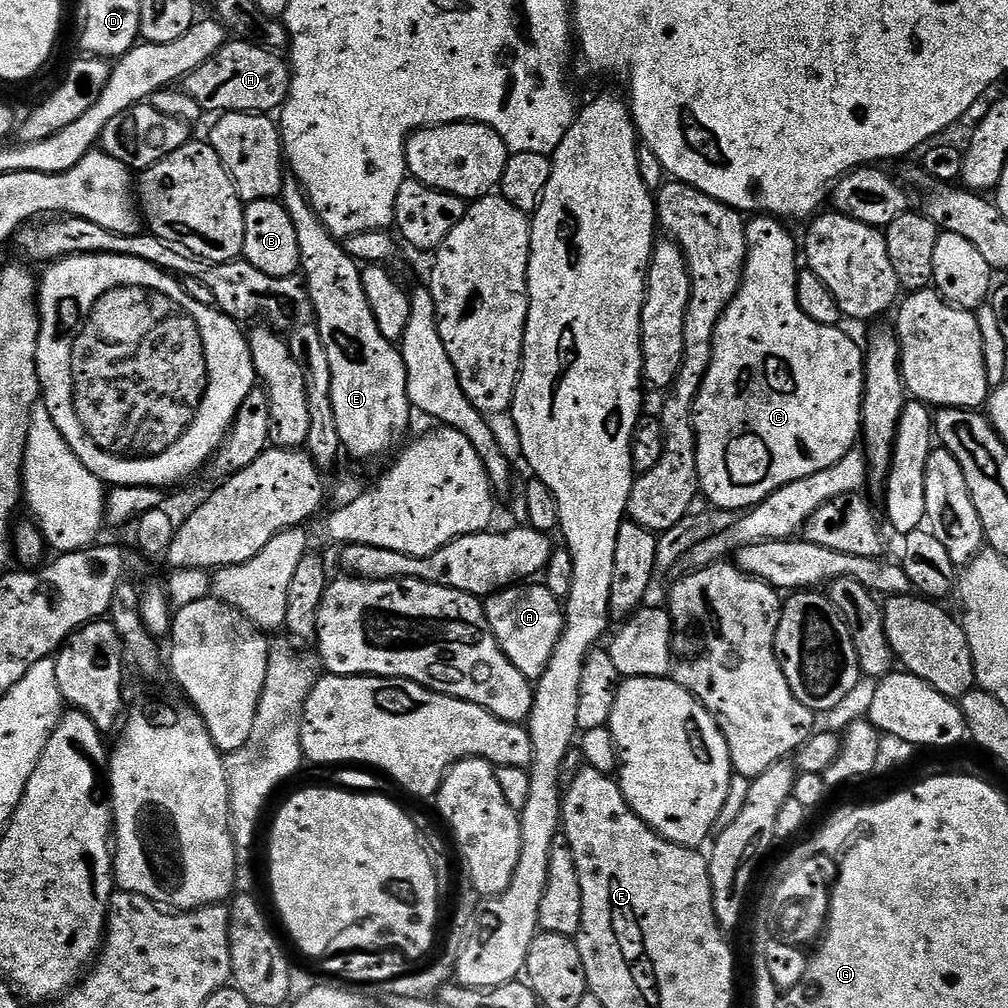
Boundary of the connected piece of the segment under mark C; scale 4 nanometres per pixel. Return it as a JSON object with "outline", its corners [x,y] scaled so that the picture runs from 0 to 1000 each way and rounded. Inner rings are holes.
{"outline":[[[750,212],[741,219],[740,222],[740,236],[742,237],[742,255],[738,261],[738,275],[734,281],[734,287],[731,288],[726,299],[720,304],[720,308],[716,312],[716,315],[712,319],[712,323],[708,327],[708,335],[706,336],[706,358],[700,367],[700,375],[696,379],[696,383],[690,392],[690,398],[687,401],[687,422],[690,428],[690,457],[692,458],[692,474],[694,475],[694,488],[697,491],[702,491],[701,499],[708,504],[718,504],[722,508],[733,509],[735,506],[741,506],[755,500],[764,490],[768,490],[776,482],[780,482],[784,478],[792,478],[796,474],[804,474],[804,470],[812,470],[815,466],[819,466],[823,462],[827,462],[835,455],[841,448],[846,447],[850,443],[851,438],[855,433],[855,422],[853,420],[853,408],[857,402],[857,345],[854,342],[849,342],[839,330],[836,329],[836,324],[827,321],[816,321],[815,319],[808,319],[808,315],[804,315],[796,308],[796,304],[792,304],[792,292],[790,291],[790,272],[792,263],[790,263],[790,254],[792,258],[792,238],[785,234],[778,226],[779,223],[775,221],[771,215],[759,214],[757,212]]]}

